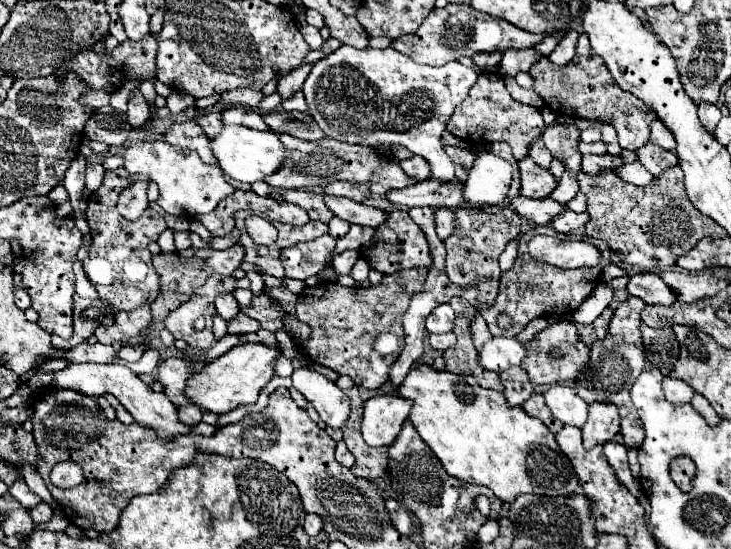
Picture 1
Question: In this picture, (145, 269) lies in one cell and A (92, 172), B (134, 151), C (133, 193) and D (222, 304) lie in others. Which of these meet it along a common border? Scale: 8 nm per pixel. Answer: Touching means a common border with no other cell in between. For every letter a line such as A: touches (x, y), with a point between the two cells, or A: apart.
A: touches (100, 184)
B: touches (127, 170)
C: touches (120, 213)
D: apart

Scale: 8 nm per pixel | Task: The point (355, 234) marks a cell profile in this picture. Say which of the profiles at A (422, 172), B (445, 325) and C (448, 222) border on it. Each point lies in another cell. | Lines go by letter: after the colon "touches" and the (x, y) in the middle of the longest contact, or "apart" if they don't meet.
A: apart
B: apart
C: apart

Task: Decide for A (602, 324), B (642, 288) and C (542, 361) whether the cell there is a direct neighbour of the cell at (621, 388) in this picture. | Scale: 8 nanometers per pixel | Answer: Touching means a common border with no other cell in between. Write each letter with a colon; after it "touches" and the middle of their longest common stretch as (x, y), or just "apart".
A: touches (608, 328)
B: touches (639, 298)
C: touches (587, 367)

